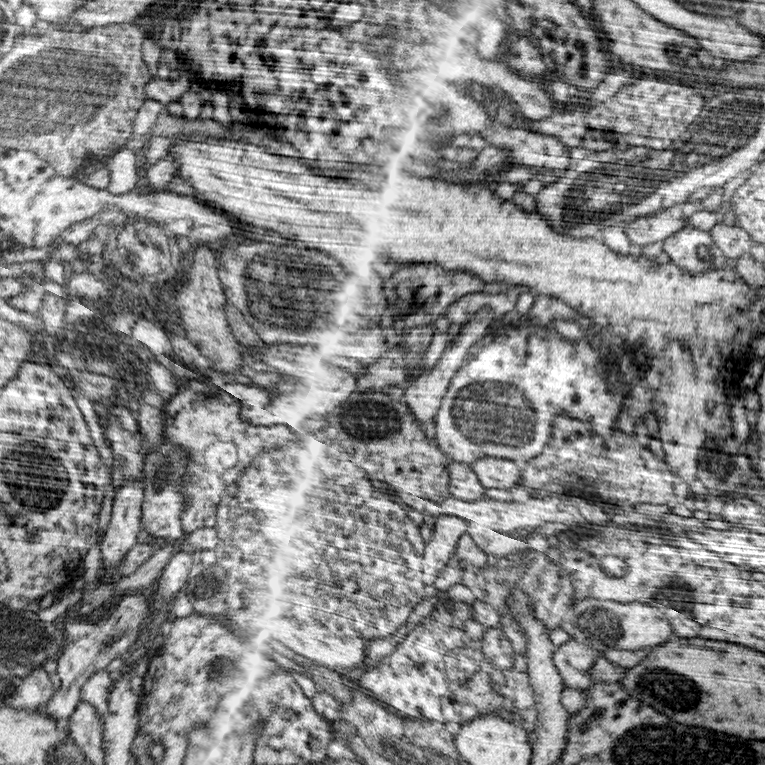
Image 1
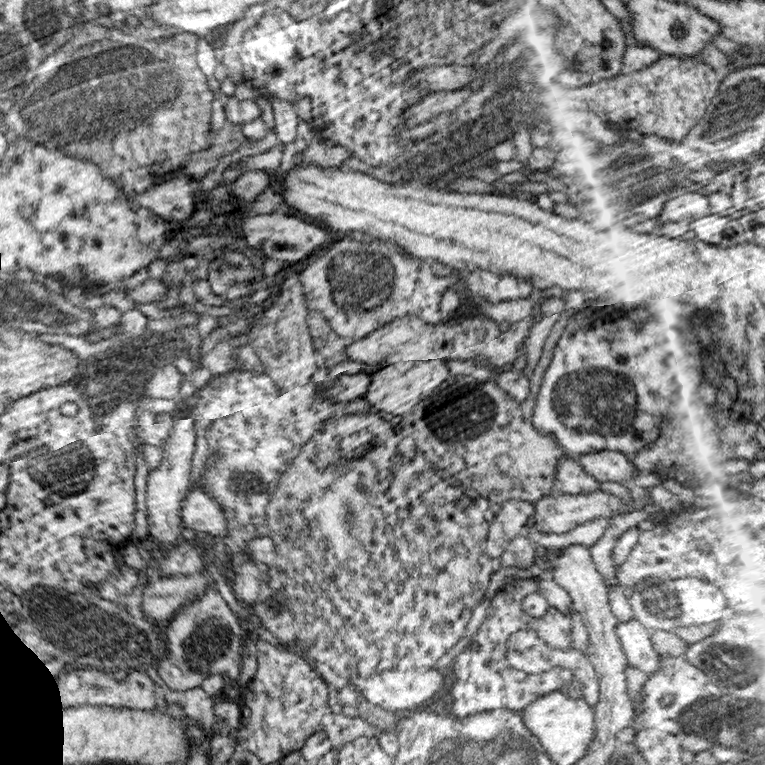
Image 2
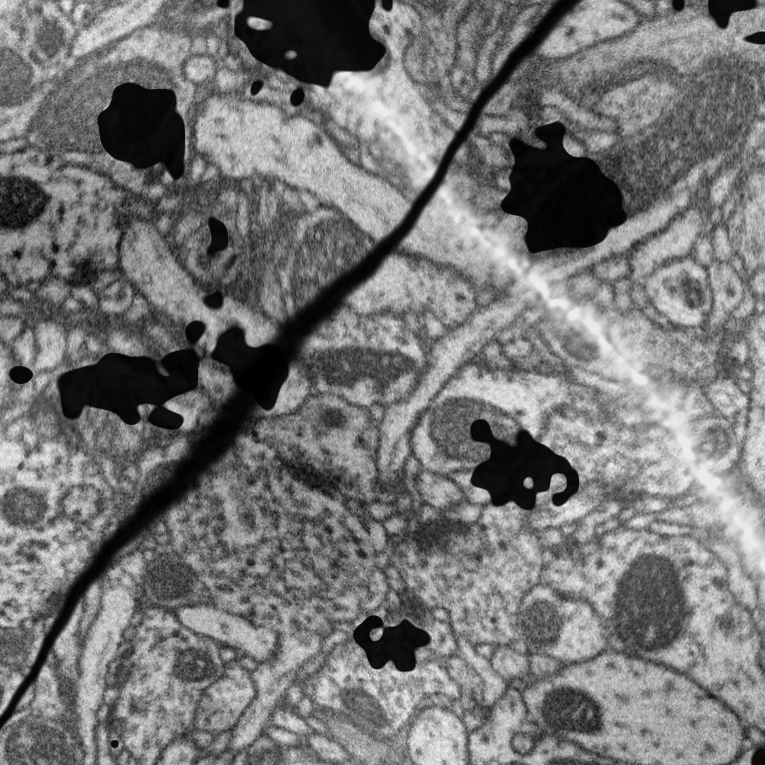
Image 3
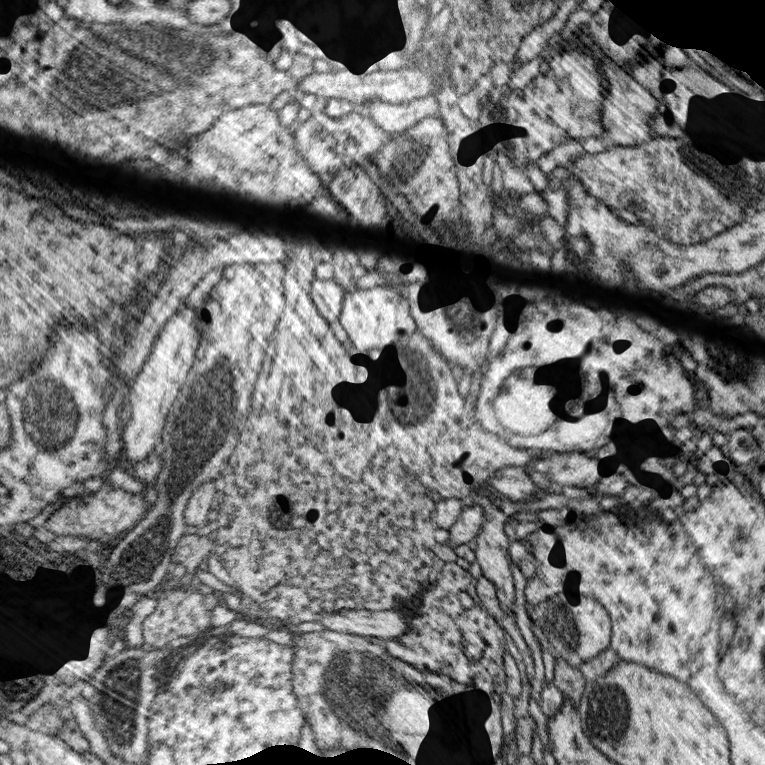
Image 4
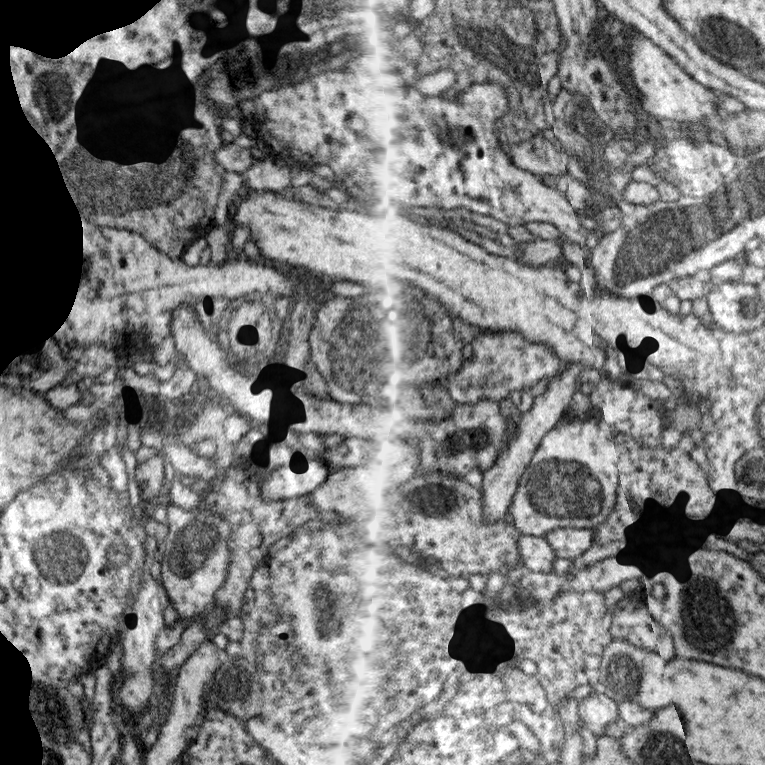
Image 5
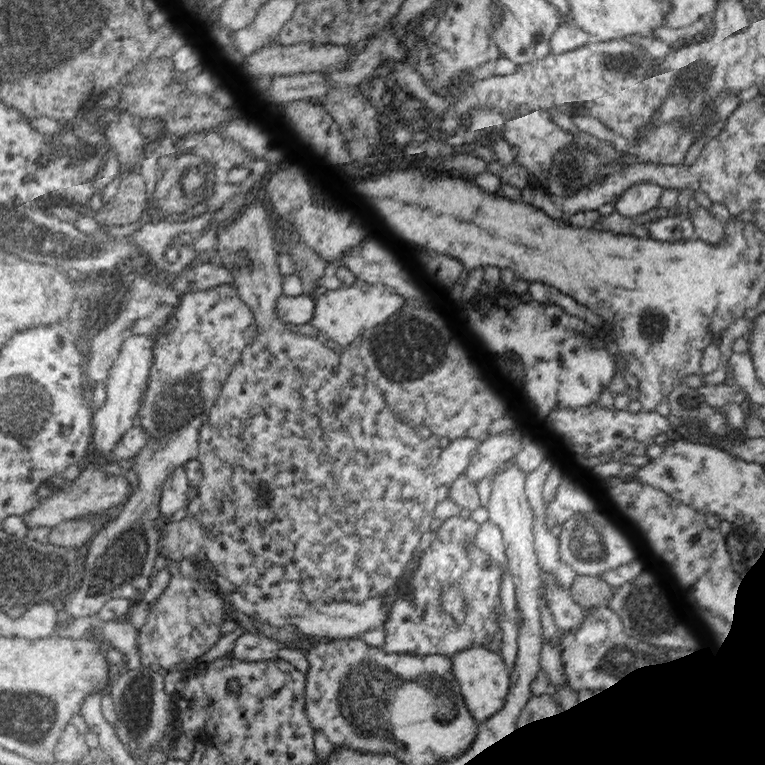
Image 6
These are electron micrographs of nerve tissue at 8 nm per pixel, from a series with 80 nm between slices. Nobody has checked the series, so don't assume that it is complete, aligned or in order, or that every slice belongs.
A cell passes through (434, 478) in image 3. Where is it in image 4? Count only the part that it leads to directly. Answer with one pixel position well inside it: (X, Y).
(515, 484)

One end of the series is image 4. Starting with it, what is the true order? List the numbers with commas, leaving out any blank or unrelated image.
4, 6, 2, 1, 5, 3

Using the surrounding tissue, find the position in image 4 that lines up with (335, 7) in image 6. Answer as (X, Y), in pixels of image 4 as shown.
(464, 41)

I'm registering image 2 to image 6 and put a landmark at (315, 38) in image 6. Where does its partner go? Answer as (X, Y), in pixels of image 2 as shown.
(424, 64)

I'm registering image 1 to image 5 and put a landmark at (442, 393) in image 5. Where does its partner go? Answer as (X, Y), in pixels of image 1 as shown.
(362, 326)

